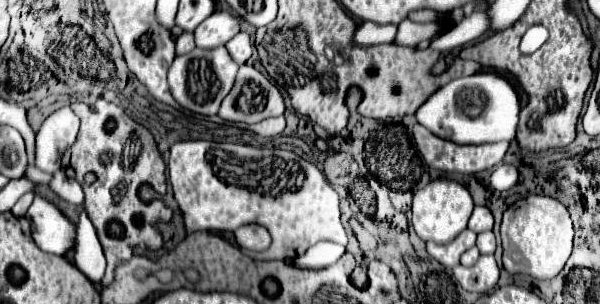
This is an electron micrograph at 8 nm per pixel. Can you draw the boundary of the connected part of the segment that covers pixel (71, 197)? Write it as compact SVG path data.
M62 169L52 175L52 181L48 185L60 199L64 199L68 203L74 203L74 205L82 205L84 203L84 193L82 193L80 183L76 179L66 177L66 173Z

